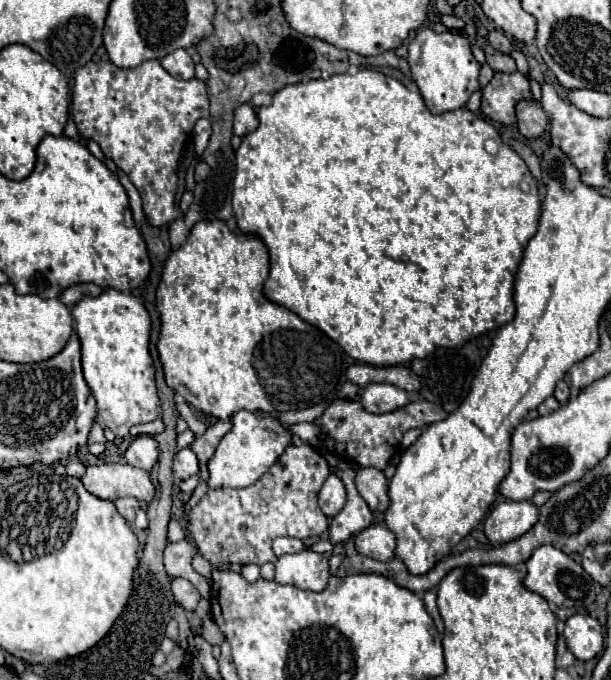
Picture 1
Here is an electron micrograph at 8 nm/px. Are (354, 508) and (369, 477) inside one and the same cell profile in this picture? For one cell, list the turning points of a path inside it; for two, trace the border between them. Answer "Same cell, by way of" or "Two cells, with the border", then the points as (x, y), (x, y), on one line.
Two cells, with the border (355, 469), (354, 485), (369, 505), (369, 508), (376, 515)

